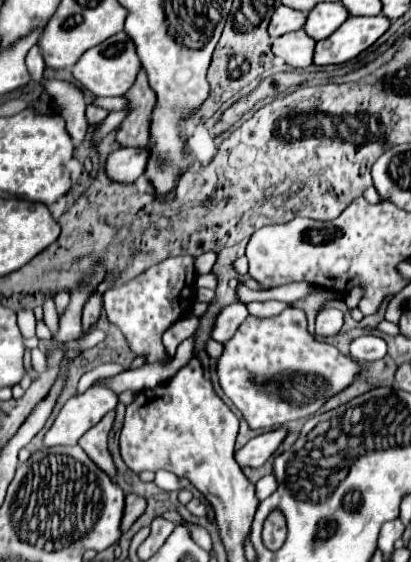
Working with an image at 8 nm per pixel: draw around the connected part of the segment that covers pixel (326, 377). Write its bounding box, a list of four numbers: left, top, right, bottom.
[217,308,361,428]

